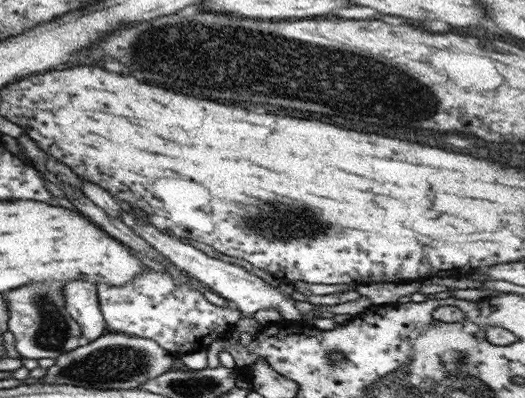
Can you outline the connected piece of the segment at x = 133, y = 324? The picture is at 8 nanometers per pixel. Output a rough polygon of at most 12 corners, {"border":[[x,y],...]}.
{"border":[[146,266],[95,286],[107,332],[174,358],[242,320]]}

